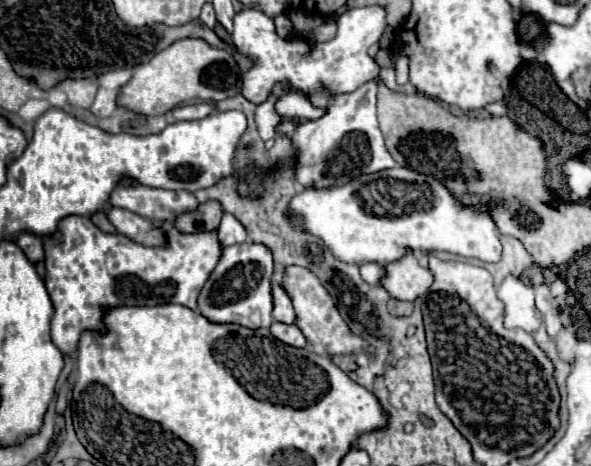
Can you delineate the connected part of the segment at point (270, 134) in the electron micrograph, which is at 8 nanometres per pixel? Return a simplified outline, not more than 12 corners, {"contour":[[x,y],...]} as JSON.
{"contour":[[275,96],[259,104],[255,124],[263,140],[275,138],[281,122]]}

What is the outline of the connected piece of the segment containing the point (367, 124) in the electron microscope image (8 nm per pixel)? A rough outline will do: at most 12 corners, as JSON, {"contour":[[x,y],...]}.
{"contour":[[377,80],[307,124],[283,122],[295,180],[341,186],[395,166]]}

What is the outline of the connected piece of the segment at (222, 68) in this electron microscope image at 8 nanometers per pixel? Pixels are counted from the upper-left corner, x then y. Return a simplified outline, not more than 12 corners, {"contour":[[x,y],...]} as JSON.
{"contour":[[185,38],[139,64],[117,104],[159,116],[241,92],[227,50]]}

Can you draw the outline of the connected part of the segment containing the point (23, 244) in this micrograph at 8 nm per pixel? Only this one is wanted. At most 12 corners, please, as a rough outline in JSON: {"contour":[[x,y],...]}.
{"contour":[[21,234],[17,246],[31,264],[41,262],[43,244],[33,234]]}

